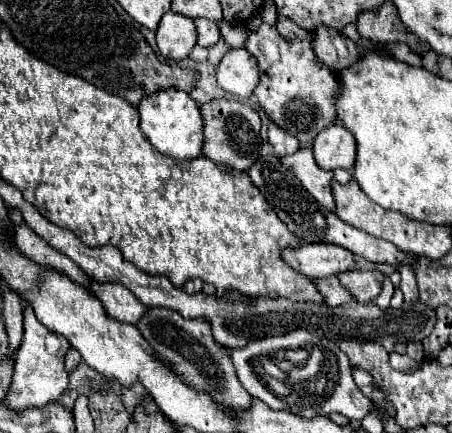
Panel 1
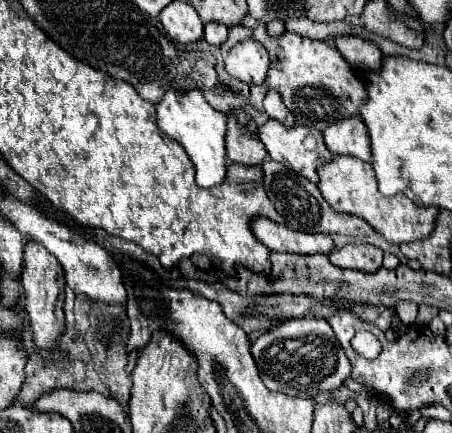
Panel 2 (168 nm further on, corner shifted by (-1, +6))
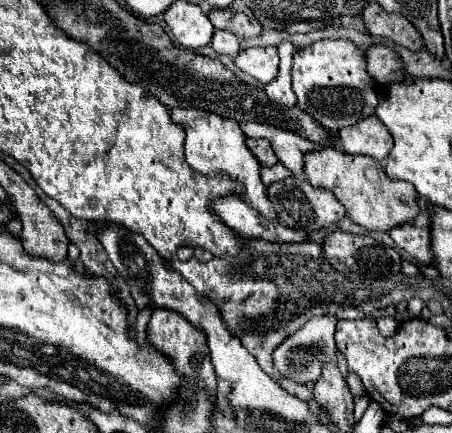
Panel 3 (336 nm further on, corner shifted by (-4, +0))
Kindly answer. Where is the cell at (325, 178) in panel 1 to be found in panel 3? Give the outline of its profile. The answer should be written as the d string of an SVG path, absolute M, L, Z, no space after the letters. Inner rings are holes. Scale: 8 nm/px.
M241 124L243 132L251 138L265 138L271 142L279 162L289 168L295 176L301 176L305 170L305 154L317 152L323 146L313 144L311 140L305 140L297 132L285 132L281 128L275 128L273 124Z

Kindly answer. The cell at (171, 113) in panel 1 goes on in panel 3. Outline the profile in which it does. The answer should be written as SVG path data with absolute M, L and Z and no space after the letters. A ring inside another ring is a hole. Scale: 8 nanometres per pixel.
M173 108L171 118L187 134L187 138L185 138L185 158L187 158L187 164L195 172L205 174L205 176L227 174L229 178L239 180L239 184L245 186L243 200L249 202L253 208L257 208L263 216L275 216L273 206L269 204L265 186L259 178L261 166L259 166L257 158L253 158L253 154L245 146L245 134L243 134L241 126L235 120L225 120L217 114L201 112L199 108L197 110L195 108Z

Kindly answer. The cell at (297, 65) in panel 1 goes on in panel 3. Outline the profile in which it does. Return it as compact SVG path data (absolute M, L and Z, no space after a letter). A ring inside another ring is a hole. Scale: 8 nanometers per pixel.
M319 40L297 50L291 68L297 106L331 132L373 116L379 96L365 66L367 62L363 50L359 50L349 40Z

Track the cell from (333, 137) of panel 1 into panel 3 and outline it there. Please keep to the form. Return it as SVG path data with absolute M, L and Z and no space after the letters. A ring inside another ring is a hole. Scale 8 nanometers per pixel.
M377 116L365 118L355 126L341 128L337 138L339 138L343 152L365 154L379 162L383 162L387 158L387 154L393 146L389 130L377 120Z

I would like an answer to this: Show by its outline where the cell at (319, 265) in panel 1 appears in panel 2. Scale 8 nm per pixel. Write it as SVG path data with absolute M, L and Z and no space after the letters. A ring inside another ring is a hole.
M254 218L250 224L252 234L270 250L292 254L330 254L334 242L328 234L306 234L290 230L270 218Z

